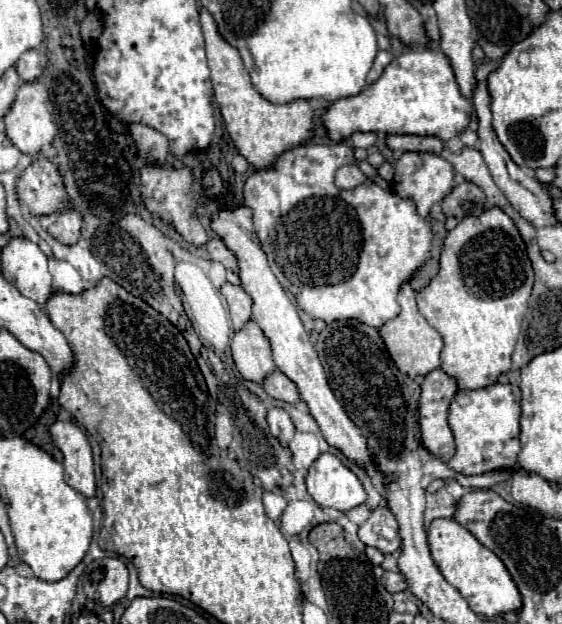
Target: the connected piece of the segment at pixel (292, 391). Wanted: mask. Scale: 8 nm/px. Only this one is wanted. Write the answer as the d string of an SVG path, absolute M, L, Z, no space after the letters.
M280 370L272 372L264 382L262 382L262 388L276 400L282 400L282 402L288 402L288 404L298 404L300 402L300 392L296 388L296 384L284 376Z

